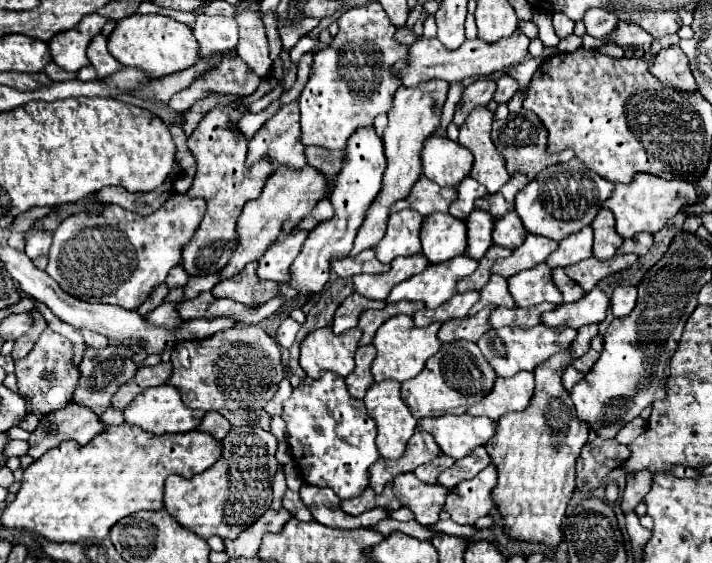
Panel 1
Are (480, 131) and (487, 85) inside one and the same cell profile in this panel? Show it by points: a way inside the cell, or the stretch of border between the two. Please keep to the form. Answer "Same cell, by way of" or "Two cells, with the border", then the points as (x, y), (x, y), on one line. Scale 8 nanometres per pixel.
Two cells, with the border (459, 127), (463, 125), (463, 122), (465, 122), (467, 116), (469, 116), (469, 114), (471, 114), (473, 110), (476, 110), (481, 106), (486, 107)

